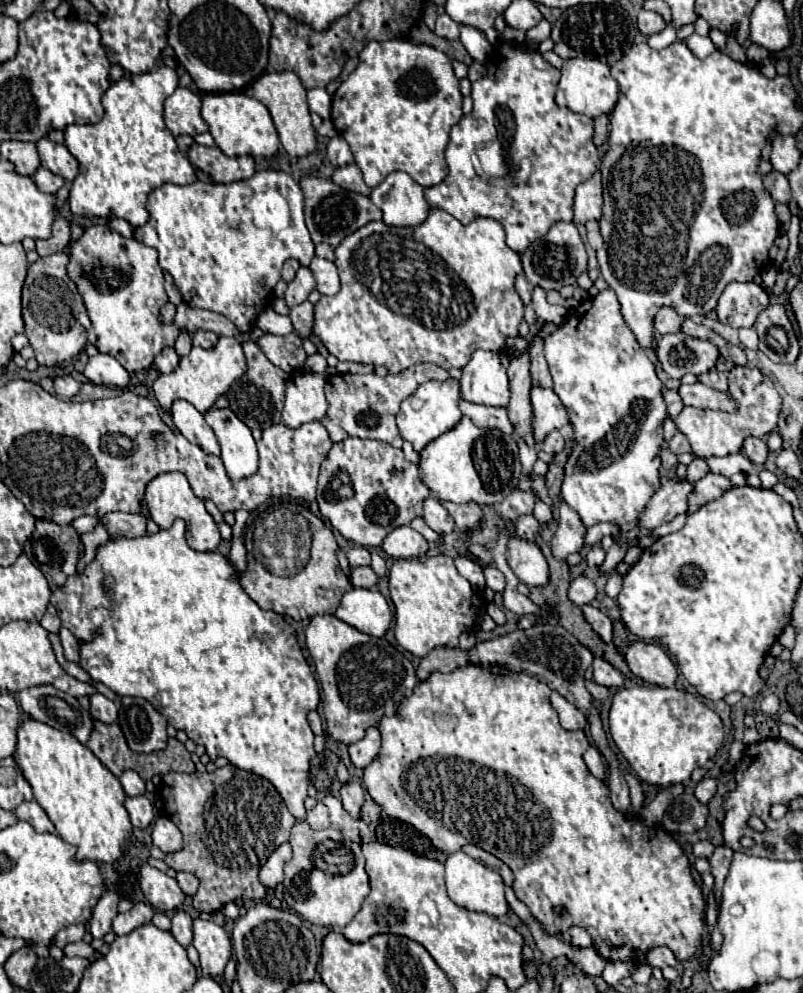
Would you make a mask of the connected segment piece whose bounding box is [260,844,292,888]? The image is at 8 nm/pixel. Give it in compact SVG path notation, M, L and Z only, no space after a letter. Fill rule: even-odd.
M282 844L278 846L268 862L260 868L260 882L266 886L266 888L276 888L280 882L282 882L282 868L284 864L292 858L292 850L288 844Z

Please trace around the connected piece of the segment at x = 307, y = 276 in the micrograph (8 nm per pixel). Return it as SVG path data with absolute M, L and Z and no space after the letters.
M300 266L300 270L294 276L294 280L288 284L288 290L286 290L284 300L292 308L298 302L304 302L314 288L316 288L316 280L312 276L312 270L308 266Z

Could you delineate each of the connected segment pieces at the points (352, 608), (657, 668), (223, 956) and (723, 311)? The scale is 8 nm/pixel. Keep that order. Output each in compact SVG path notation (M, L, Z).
M352 588L346 592L336 616L360 632L376 638L382 638L392 622L392 612L386 598L378 590L366 588Z
M642 640L634 642L626 652L626 662L632 674L638 676L644 684L672 688L676 682L676 664L658 644Z
M194 920L194 948L200 954L204 976L222 976L226 962L232 956L232 942L226 930L212 920Z
M730 282L718 300L716 312L726 326L750 328L768 304L766 290L756 282Z

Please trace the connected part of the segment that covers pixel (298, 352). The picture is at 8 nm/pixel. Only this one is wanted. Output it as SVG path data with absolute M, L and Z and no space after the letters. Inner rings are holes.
M262 334L258 338L258 346L264 352L264 356L278 368L282 368L286 374L296 374L304 368L306 352L302 348L302 338L292 334L286 336L274 336L274 334Z

